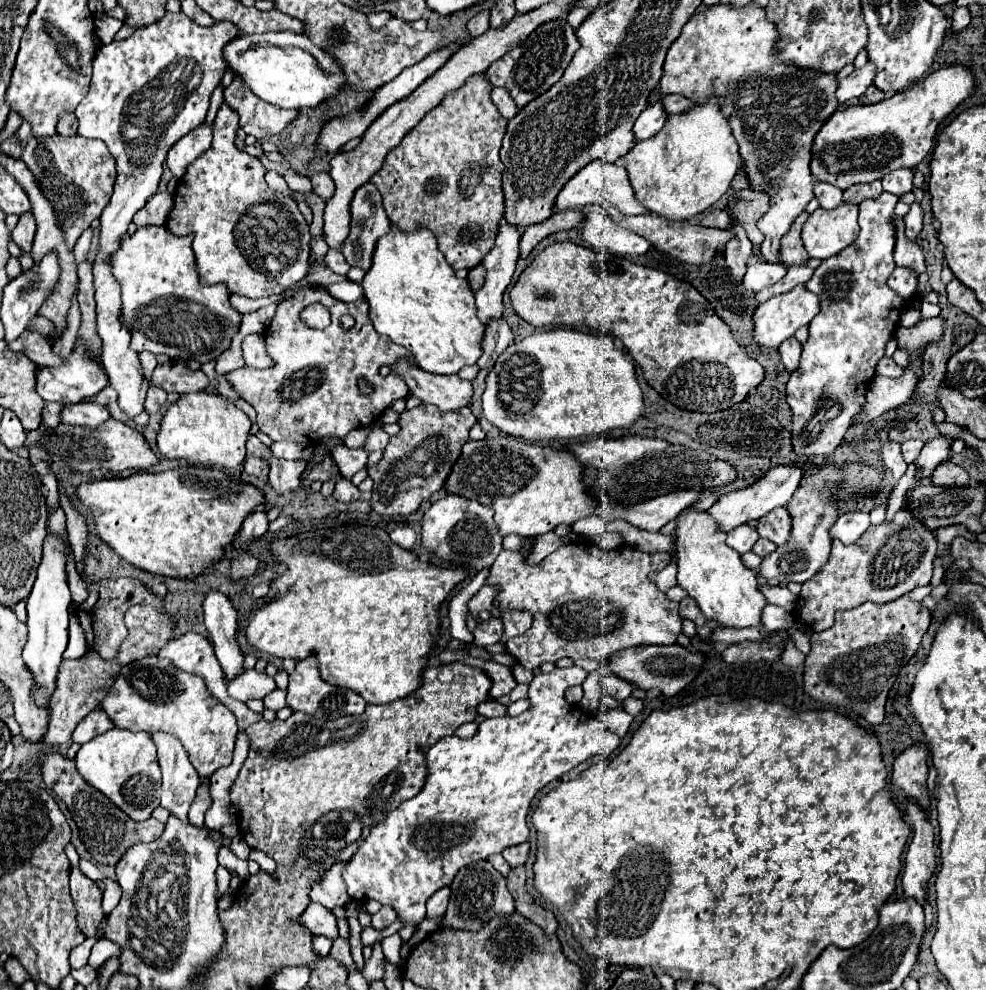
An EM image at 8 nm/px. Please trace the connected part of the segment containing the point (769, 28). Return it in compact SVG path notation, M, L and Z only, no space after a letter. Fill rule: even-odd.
M731 4L707 6L689 18L681 36L671 44L659 86L661 96L681 94L689 100L697 100L697 104L711 98L723 98L721 112L725 114L731 132L739 144L745 172L751 178L751 188L765 190L771 196L769 212L757 222L761 232L765 234L765 240L759 246L761 256L771 264L783 264L779 256L779 242L783 234L787 234L787 228L791 228L793 220L805 210L807 202L813 198L813 178L809 172L809 148L813 142L813 132L821 128L825 116L831 116L839 104L835 100L835 74L825 76L821 72L805 72L801 68L793 68L791 64L777 62L773 58L775 40L775 26L767 20L765 10L757 4L747 4L741 8L735 8ZM773 178L779 178L779 188L767 188L767 182Z

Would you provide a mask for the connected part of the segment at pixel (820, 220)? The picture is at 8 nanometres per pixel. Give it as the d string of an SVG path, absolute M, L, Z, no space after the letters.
M841 204L833 212L817 208L803 226L803 244L811 258L829 258L849 246L859 232L857 206Z

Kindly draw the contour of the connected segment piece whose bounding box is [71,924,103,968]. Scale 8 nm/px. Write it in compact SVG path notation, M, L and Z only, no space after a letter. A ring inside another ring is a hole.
M103 924L99 926L99 936L97 936L97 938L87 938L83 944L79 944L79 946L75 946L75 948L71 950L71 968L83 968L83 966L87 964L89 952L91 952L93 944L101 938L101 932L103 932Z

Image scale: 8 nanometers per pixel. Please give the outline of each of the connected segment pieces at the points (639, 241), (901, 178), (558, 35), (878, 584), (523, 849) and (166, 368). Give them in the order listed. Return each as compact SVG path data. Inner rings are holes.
M591 206L583 220L583 240L597 252L613 254L645 254L649 242L635 232L629 232L613 222L601 206Z
M901 168L897 172L889 172L883 178L883 190L891 192L895 196L901 196L913 188L913 170Z
M565 18L549 20L549 22L541 24L537 30L533 30L531 36L521 46L513 48L503 58L493 62L487 68L485 78L493 86L505 88L511 94L517 108L523 108L525 104L535 100L535 96L547 92L555 82L561 80L561 76L563 76L565 68L569 66L577 48L581 48L581 42L575 34L575 28L569 26L569 22Z
M901 508L901 512L893 518L893 524L883 522L879 526L869 526L863 534L863 544L845 546L839 540L833 540L827 564L813 576L813 580L803 582L797 598L797 612L807 628L821 632L833 624L837 612L853 610L863 602L893 602L915 586L929 584L935 552L935 534L923 524L917 524L917 520ZM849 560L853 560L853 564Z
M523 842L523 844L519 844L519 846L509 846L509 848L503 850L503 858L507 860L507 864L509 864L511 868L525 864L527 854L529 854L529 844L527 844L527 842Z
M167 362L153 370L151 384L157 388L163 388L167 392L187 394L187 392L203 390L209 384L209 378L205 376L203 370L189 370L183 364Z

